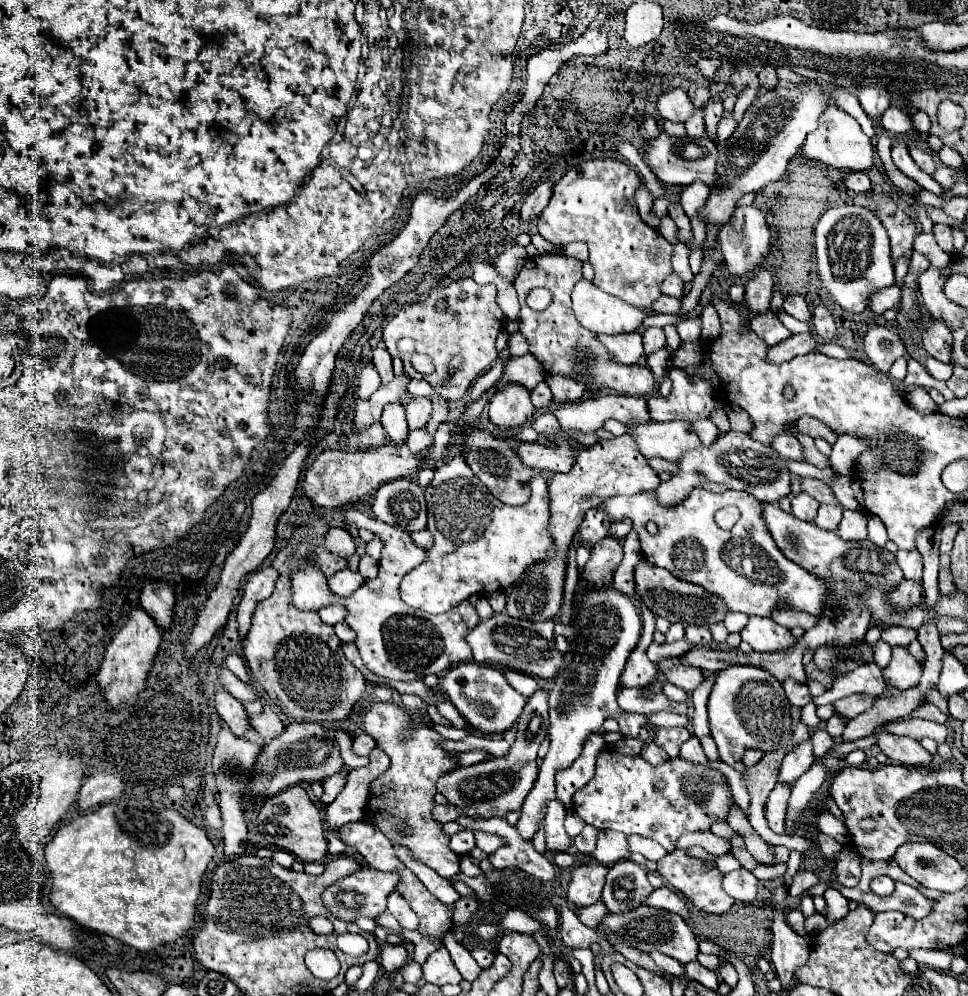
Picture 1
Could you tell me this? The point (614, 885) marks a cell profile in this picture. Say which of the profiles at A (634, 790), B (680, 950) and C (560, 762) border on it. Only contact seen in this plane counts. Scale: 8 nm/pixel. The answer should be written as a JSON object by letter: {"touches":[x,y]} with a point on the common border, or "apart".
{"A":"apart","B":{"touches":[624,911]},"C":"apart"}

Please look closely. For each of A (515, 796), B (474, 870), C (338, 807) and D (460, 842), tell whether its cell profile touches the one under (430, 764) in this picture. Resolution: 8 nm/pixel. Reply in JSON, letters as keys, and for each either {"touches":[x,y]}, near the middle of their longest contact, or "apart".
{"A":{"touches":[441,775]},"B":{"touches":[459,865]},"C":{"touches":[376,778]},"D":{"touches":[451,849]}}

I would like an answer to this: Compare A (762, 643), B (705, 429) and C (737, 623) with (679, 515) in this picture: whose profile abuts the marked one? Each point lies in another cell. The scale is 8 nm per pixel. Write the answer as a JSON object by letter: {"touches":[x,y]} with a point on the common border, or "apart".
{"A":{"touches":[760,616]},"B":"apart","C":{"touches":[739,612]}}

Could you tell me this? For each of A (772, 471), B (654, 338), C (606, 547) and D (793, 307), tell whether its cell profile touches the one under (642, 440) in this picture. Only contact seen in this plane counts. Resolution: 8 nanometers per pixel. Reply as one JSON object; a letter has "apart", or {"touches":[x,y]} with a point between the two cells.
{"A":{"touches":[687,450]},"B":"apart","C":"apart","D":"apart"}

